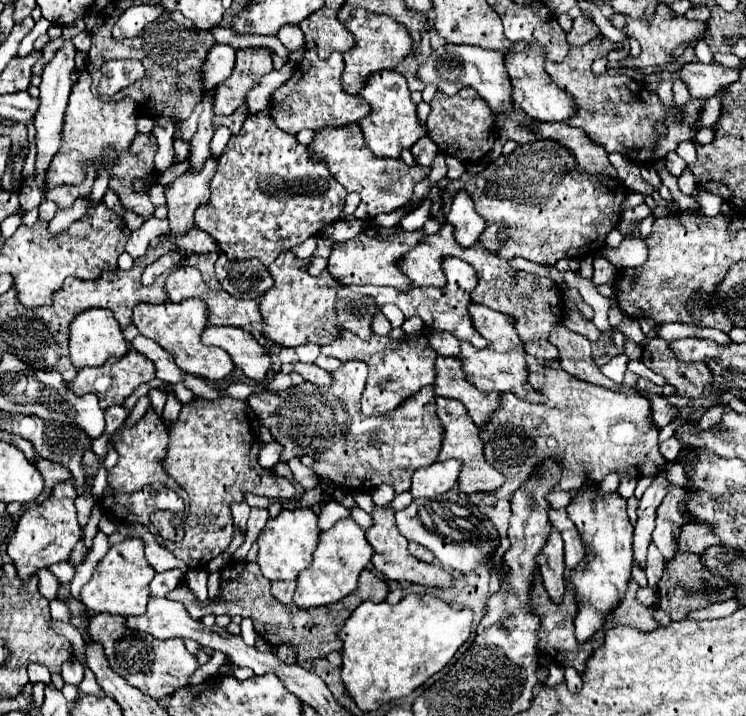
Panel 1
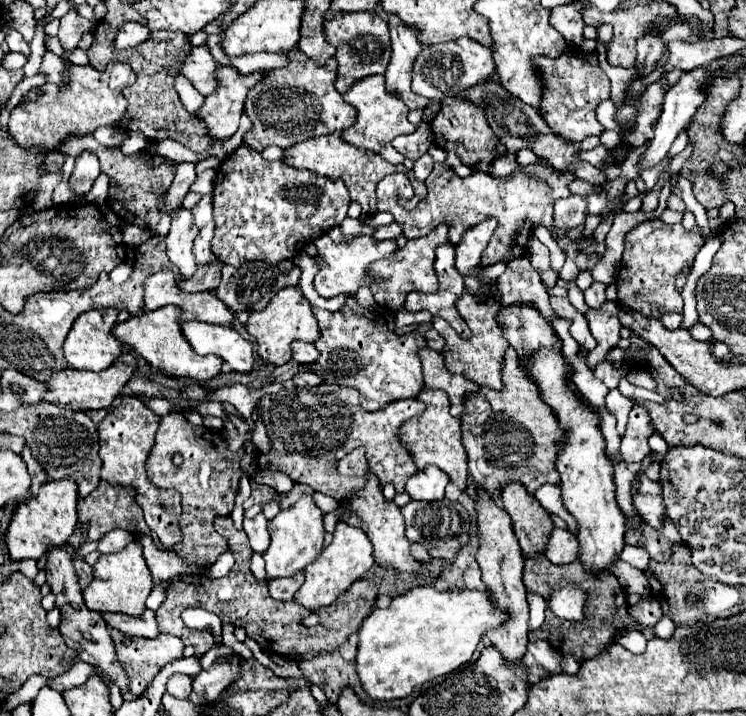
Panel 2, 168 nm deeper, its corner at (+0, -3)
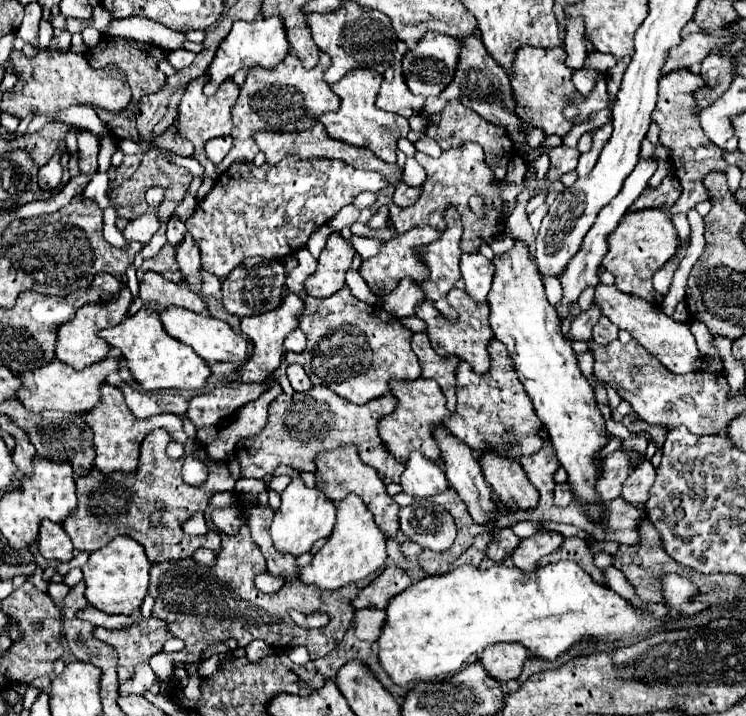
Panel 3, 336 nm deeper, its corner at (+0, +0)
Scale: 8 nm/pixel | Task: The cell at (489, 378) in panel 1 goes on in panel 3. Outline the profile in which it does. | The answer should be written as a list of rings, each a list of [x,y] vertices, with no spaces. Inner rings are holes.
[[[453,288],[449,292],[449,304],[459,312],[459,320],[455,324],[451,324],[449,320],[445,320],[431,302],[423,302],[421,306],[417,306],[417,316],[421,320],[427,322],[427,336],[431,340],[431,346],[437,354],[445,356],[445,354],[453,354],[457,356],[459,360],[465,360],[471,364],[471,368],[477,372],[477,374],[485,374],[489,372],[489,366],[491,366],[491,358],[489,358],[489,340],[493,340],[493,330],[489,326],[489,306],[487,302],[479,304],[479,302],[473,302],[473,298],[469,298],[465,294],[465,290],[457,290]]]

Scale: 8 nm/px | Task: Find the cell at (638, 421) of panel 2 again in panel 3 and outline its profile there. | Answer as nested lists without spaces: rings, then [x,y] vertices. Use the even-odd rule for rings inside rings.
[[[615,450],[613,454],[607,454],[603,460],[603,472],[597,482],[597,492],[603,502],[609,502],[617,496],[621,496],[621,486],[625,478],[629,476],[629,458],[635,454],[635,450]]]

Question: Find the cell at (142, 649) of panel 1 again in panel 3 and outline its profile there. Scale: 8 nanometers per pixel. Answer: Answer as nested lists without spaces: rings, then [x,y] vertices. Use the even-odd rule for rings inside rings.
[[[141,618],[139,622],[135,622],[125,630],[95,628],[93,634],[119,652],[117,672],[121,682],[133,678],[133,668],[139,662],[149,662],[151,656],[163,650],[163,642],[173,636],[169,634],[167,626],[157,618],[149,618],[149,620]]]

